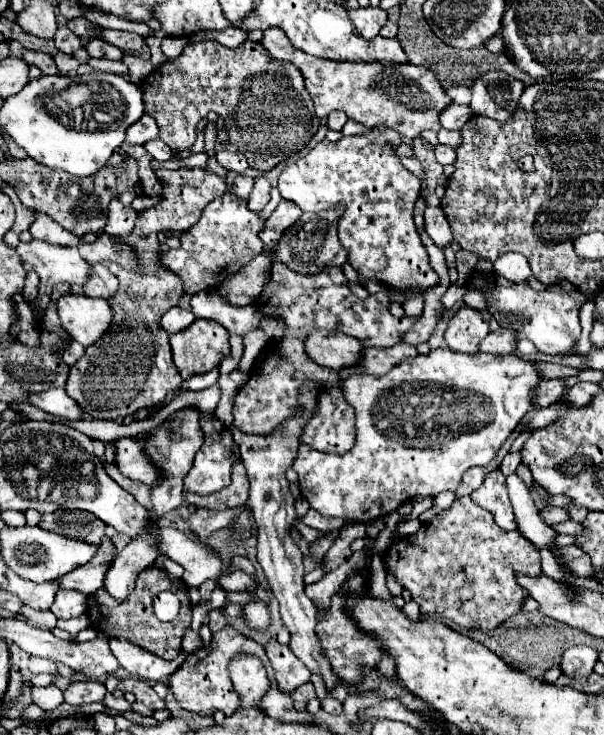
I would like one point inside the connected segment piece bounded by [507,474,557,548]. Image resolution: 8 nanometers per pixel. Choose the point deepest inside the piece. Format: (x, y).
(531, 525)

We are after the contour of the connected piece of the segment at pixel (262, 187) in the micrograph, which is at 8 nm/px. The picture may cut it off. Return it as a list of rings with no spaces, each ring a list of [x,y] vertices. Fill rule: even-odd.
[[[263,176],[261,178],[255,178],[255,186],[253,186],[253,190],[251,190],[249,198],[247,198],[249,210],[261,212],[267,206],[267,202],[269,202],[269,192],[271,192],[269,180],[263,178]]]

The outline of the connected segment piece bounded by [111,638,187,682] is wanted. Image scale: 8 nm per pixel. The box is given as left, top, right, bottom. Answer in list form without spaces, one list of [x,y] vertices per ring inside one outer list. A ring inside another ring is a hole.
[[[111,638],[111,650],[117,656],[121,668],[125,668],[133,676],[139,676],[151,682],[171,676],[187,658],[185,652],[181,652],[179,658],[175,658],[175,662],[163,662],[163,658],[155,658],[155,654],[147,654],[147,650],[123,638]]]

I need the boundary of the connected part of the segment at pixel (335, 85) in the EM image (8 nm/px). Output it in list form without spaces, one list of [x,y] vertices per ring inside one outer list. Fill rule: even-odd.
[[[267,28],[261,38],[263,48],[275,60],[291,62],[305,80],[305,88],[313,98],[315,114],[319,118],[327,116],[333,110],[343,110],[347,118],[361,122],[367,128],[385,124],[387,128],[397,130],[401,136],[415,138],[423,130],[439,132],[439,110],[451,104],[451,98],[445,94],[443,86],[431,70],[423,70],[413,64],[395,64],[395,62],[339,62],[325,60],[295,50],[287,36],[277,28]]]

